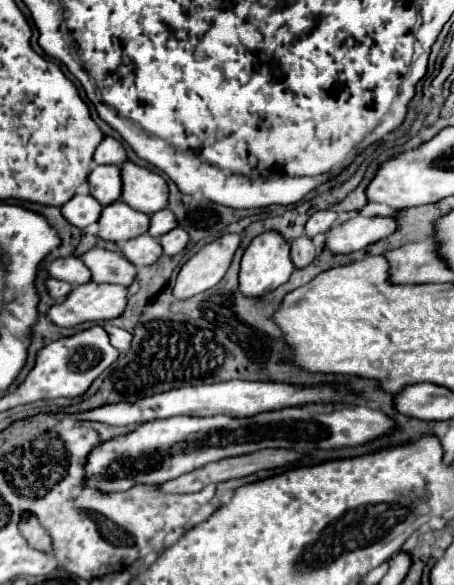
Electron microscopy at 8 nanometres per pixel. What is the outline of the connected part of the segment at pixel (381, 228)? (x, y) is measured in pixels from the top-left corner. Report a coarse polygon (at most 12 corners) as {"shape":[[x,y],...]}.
{"shape":[[355,215],[333,226],[323,242],[349,254],[391,236],[395,218]]}

